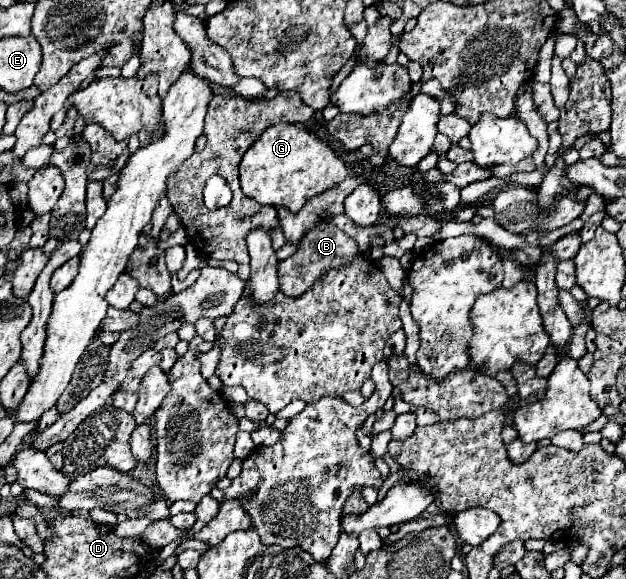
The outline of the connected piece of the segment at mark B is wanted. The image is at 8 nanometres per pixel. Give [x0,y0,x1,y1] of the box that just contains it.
[278,222,358,296]

